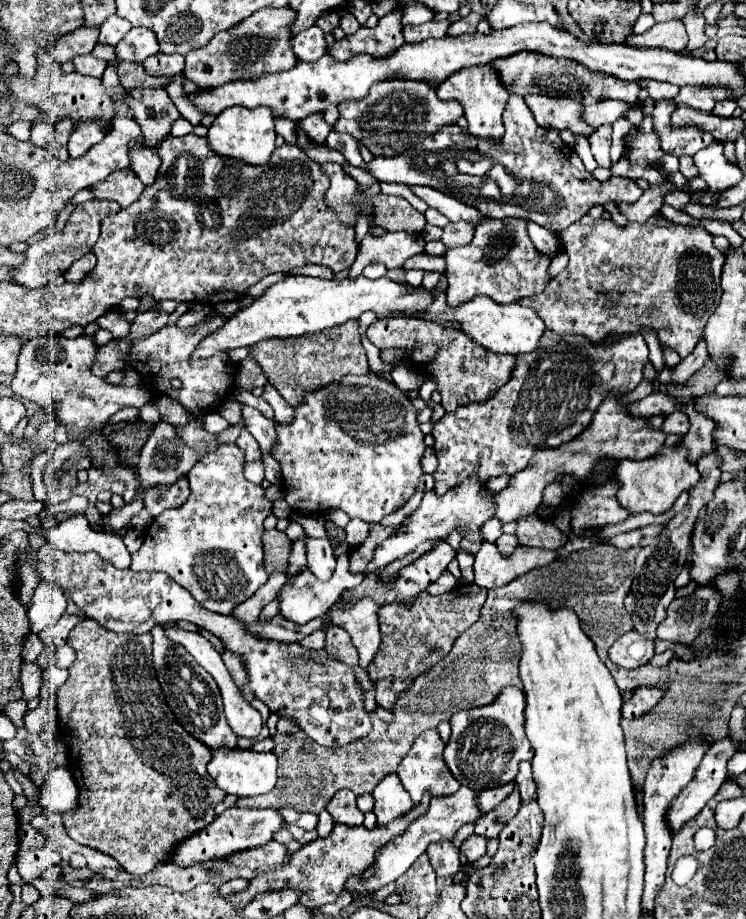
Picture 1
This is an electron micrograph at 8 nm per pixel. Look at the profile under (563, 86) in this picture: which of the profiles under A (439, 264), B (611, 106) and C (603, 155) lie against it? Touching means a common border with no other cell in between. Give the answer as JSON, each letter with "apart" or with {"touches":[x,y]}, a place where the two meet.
{"A":"apart","B":{"touches":[612,99]},"C":"apart"}

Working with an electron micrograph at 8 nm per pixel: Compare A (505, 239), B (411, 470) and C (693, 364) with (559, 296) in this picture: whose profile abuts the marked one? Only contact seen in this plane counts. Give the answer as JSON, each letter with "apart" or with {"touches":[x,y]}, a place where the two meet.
{"A":{"touches":[535,293]},"B":"apart","C":{"touches":[692,350]}}

